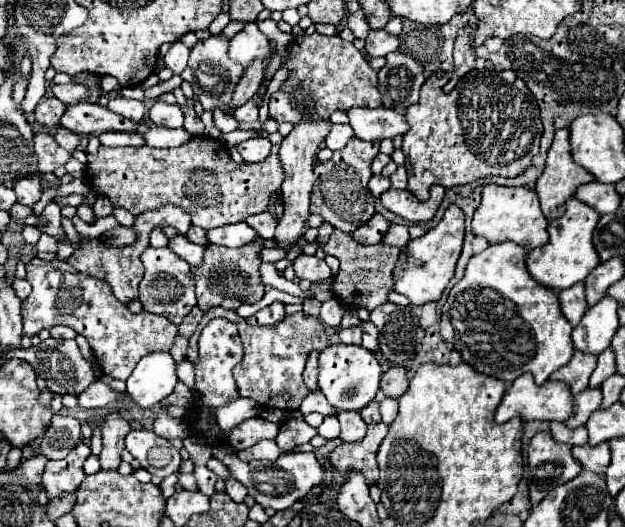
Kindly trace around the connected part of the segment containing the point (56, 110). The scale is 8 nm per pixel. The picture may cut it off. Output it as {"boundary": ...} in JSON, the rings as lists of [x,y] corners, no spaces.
{"boundary":[[[50,96],[38,104],[34,116],[42,128],[46,128],[48,132],[54,132],[54,128],[58,128],[58,124],[60,124],[60,116],[64,114],[64,110],[66,110],[64,102]]]}

